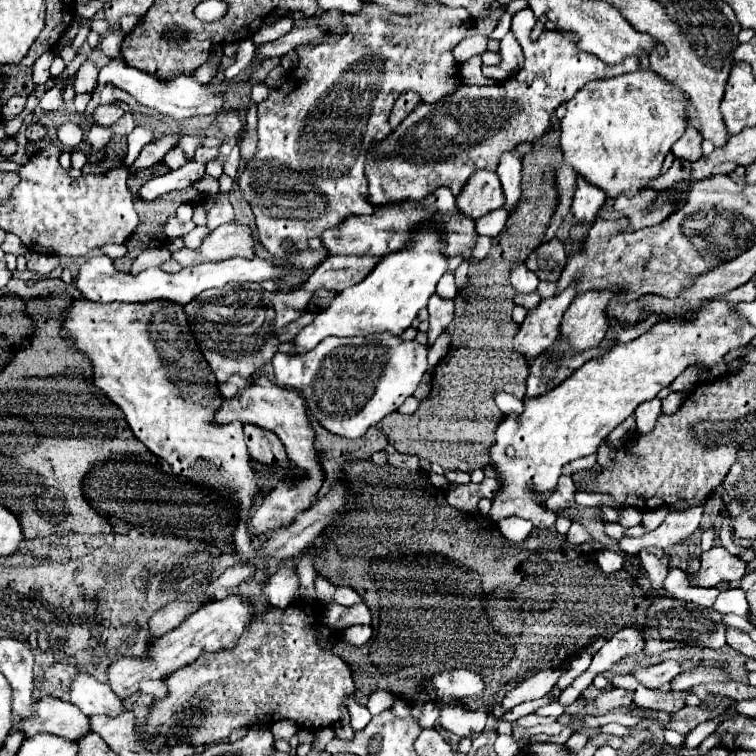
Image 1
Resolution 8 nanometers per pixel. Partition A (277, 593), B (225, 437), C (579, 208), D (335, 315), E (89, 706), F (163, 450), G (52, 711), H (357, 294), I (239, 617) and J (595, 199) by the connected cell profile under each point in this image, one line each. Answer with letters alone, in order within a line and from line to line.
A
B F
C J
D H
E
G
I

